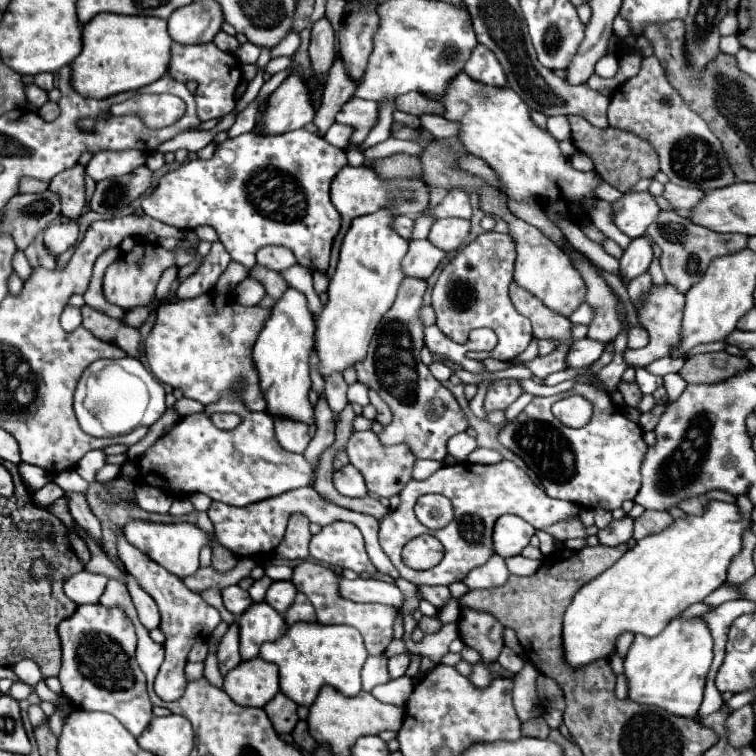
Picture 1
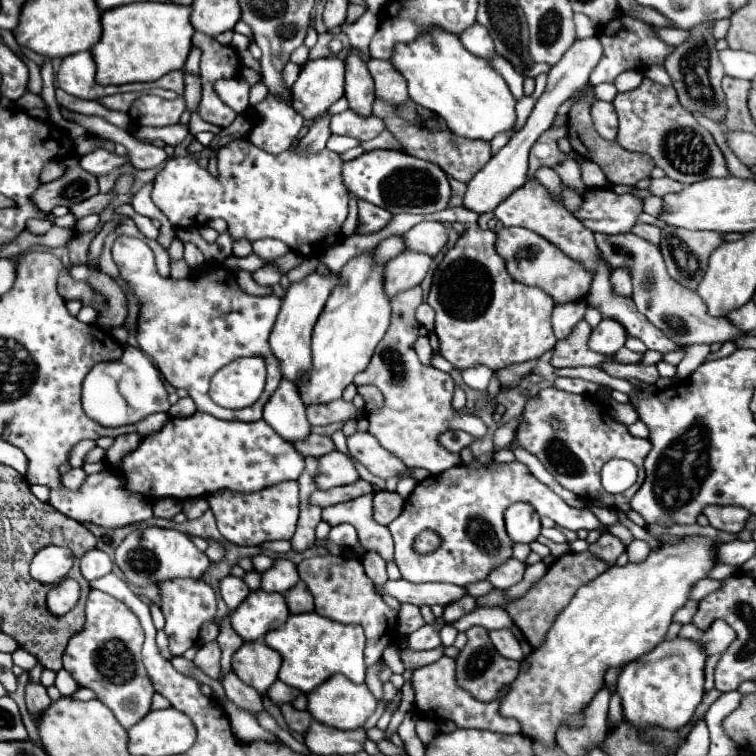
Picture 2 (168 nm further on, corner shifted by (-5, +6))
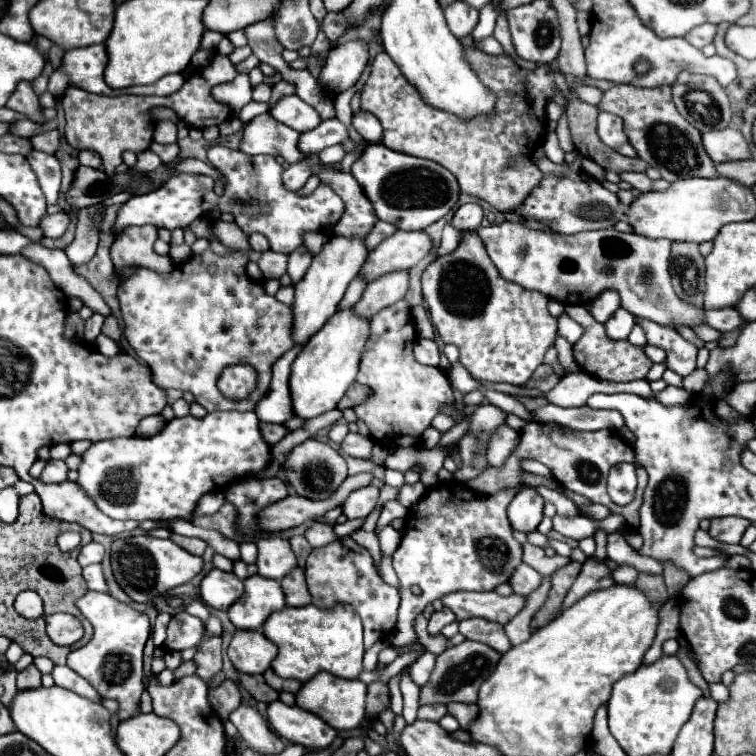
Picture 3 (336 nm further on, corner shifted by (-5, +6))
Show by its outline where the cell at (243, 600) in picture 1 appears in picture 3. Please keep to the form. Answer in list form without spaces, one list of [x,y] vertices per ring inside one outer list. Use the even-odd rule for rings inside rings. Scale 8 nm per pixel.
[[[212,569],[200,585],[200,595],[206,605],[226,611],[244,593],[244,583],[234,575],[220,569]]]

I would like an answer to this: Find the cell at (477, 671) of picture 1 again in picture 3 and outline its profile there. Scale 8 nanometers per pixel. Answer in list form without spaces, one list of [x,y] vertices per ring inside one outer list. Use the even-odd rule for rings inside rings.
[[[470,639],[462,641],[460,645],[448,647],[442,655],[436,657],[436,667],[430,675],[430,681],[420,689],[420,705],[450,703],[450,701],[476,703],[482,681],[486,681],[494,673],[500,657],[502,655],[496,653],[492,647]]]

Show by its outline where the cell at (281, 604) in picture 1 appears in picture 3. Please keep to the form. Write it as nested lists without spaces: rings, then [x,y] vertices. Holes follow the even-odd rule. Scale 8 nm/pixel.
[[[278,535],[262,537],[256,541],[258,545],[258,575],[266,579],[284,579],[292,569],[296,569],[296,557],[290,549],[290,543]]]

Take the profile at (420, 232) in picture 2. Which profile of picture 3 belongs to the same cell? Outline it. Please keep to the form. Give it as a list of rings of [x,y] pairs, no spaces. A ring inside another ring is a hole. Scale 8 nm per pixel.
[[[396,231],[392,237],[384,239],[366,259],[360,273],[366,281],[380,277],[382,273],[412,269],[418,265],[432,249],[432,239],[426,231]]]

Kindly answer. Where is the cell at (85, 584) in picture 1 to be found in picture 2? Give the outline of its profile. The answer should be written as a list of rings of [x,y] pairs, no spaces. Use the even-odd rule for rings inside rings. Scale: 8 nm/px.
[[[90,549],[80,557],[80,571],[86,581],[92,581],[96,577],[102,577],[104,573],[112,571],[110,557],[100,549]]]

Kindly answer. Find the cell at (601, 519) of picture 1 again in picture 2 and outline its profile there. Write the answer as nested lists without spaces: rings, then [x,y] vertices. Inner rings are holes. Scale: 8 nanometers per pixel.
[[[621,523],[610,526],[608,530],[610,533],[618,537],[626,546],[634,540],[634,536],[630,530]]]

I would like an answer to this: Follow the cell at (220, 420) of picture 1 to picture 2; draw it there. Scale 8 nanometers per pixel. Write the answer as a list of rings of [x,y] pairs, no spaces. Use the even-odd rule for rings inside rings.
[[[118,237],[112,245],[112,257],[120,269],[120,277],[130,285],[130,289],[134,291],[134,295],[138,297],[138,303],[140,303],[140,313],[138,313],[138,321],[136,321],[138,347],[156,363],[156,367],[160,369],[164,379],[176,389],[184,387],[188,391],[188,395],[194,399],[198,411],[210,413],[210,415],[214,415],[218,419],[226,419],[226,421],[234,421],[234,419],[236,421],[258,421],[258,419],[262,419],[264,403],[276,391],[276,387],[282,379],[278,359],[272,353],[270,343],[268,343],[268,337],[270,337],[270,331],[272,331],[276,317],[280,313],[282,301],[276,295],[254,297],[254,295],[244,293],[236,283],[236,275],[230,269],[216,265],[216,263],[208,263],[206,267],[202,267],[196,273],[196,275],[200,275],[196,279],[162,279],[156,273],[156,265],[152,261],[152,251],[140,239]],[[254,355],[262,355],[266,359],[266,367],[268,367],[266,389],[264,389],[262,397],[254,405],[244,407],[240,411],[232,411],[232,409],[224,409],[224,407],[216,405],[208,395],[208,383],[210,383],[212,375],[238,357],[254,357]]]

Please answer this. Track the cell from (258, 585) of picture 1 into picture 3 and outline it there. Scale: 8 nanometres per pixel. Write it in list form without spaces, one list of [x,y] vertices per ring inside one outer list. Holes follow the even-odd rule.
[[[236,561],[234,563],[234,573],[240,577],[240,579],[248,579],[252,575],[256,575],[256,565],[248,565],[244,561]]]

